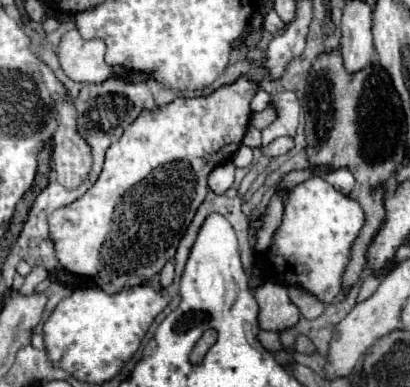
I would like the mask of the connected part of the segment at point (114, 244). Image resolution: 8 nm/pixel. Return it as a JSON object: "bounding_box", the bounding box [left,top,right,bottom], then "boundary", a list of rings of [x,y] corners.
{"bounding_box":[50,77,256,293],"boundary":[[[240,77],[236,83],[216,89],[198,99],[174,99],[166,107],[142,111],[124,135],[106,151],[104,167],[96,183],[74,203],[56,209],[50,219],[50,239],[56,259],[74,275],[92,277],[106,293],[118,293],[124,287],[144,285],[176,255],[176,247],[188,229],[198,205],[208,191],[208,173],[230,161],[238,151],[250,123],[250,101],[256,95],[256,83]]]}

